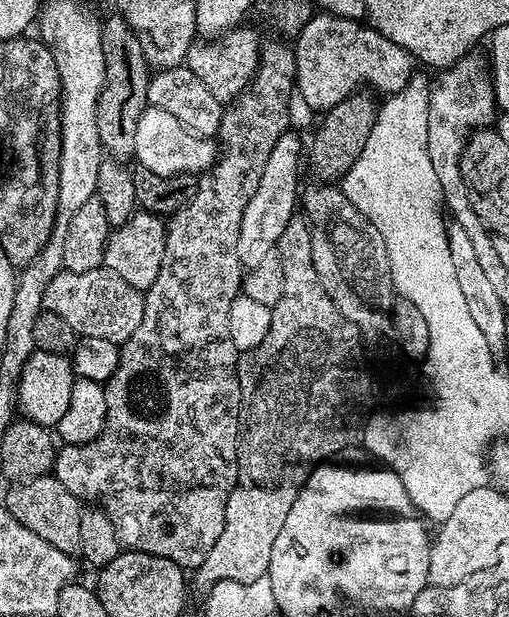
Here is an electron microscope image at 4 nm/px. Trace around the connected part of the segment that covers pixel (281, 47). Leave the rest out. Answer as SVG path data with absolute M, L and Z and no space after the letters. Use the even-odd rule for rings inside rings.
M265 38L260 44L260 67L251 85L246 88L234 102L224 107L224 115L220 118L218 139L222 146L218 151L218 158L210 170L199 176L196 192L186 205L171 216L167 224L166 253L162 257L162 269L158 269L158 277L154 277L154 285L143 292L144 312L142 325L134 329L134 333L120 347L120 360L118 367L104 383L106 393L106 425L98 437L89 443L69 443L61 446L56 452L56 465L54 474L74 497L81 501L91 501L108 515L113 522L114 529L121 544L129 551L150 553L154 557L166 557L166 561L174 561L174 565L185 569L195 569L206 561L210 549L218 545L218 537L222 537L222 525L226 521L226 501L232 490L236 488L236 474L238 473L238 449L240 448L240 382L238 381L238 352L234 341L230 338L230 305L233 298L242 291L242 280L246 274L240 262L238 237L242 233L242 213L246 213L246 205L250 205L250 197L254 197L258 189L258 180L266 170L266 161L277 144L278 139L290 129L290 97L294 94L294 80L296 77L296 53L291 46L288 47L283 38Z

